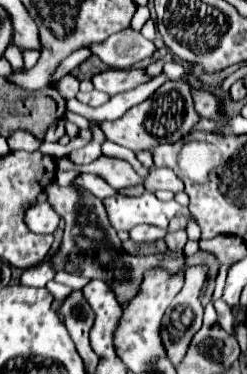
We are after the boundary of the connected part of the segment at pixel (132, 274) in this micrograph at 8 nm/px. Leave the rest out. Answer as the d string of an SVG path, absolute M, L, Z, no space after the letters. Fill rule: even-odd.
M52 183L46 189L46 193L48 193L48 203L66 221L64 239L62 239L62 253L66 253L68 261L66 261L66 265L62 265L62 269L90 277L90 279L102 279L102 281L110 283L120 305L122 303L126 305L126 301L130 303L134 299L134 293L138 293L146 269L164 267L164 269L168 269L168 273L176 275L176 271L184 265L182 253L160 253L160 255L154 255L152 261L150 259L148 261L136 259L136 257L128 261L126 253L122 249L122 241L116 235L116 229L108 221L106 207L104 207L102 199L98 199L96 195L92 195L86 189L78 189L72 183L66 187ZM74 249L80 249L80 253L74 253ZM128 267L132 267L132 269L128 269Z

